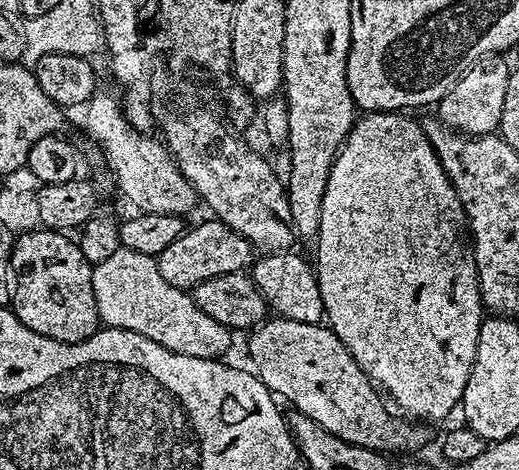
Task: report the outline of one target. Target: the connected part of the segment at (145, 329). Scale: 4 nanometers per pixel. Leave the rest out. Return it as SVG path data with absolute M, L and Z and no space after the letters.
M120 247L107 261L93 267L93 288L97 318L104 326L151 337L151 341L163 345L163 349L183 353L183 357L221 359L229 347L230 328L219 325L215 317L207 317L207 313L195 305L188 290L167 285L154 256Z

